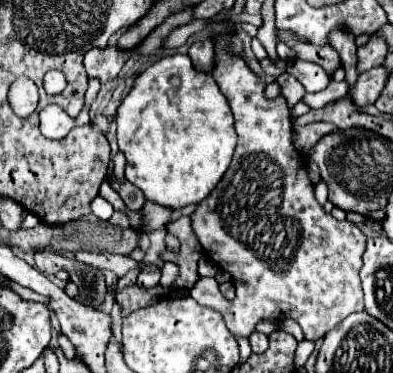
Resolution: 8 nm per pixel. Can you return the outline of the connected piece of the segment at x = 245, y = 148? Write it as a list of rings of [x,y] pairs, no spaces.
[[[227,32],[225,36],[219,36],[215,40],[215,68],[213,68],[213,78],[217,82],[217,86],[221,88],[223,96],[229,100],[229,106],[235,114],[235,130],[237,130],[237,148],[235,148],[235,154],[233,154],[233,160],[227,168],[227,172],[223,174],[221,182],[215,186],[215,190],[207,196],[207,200],[203,200],[197,210],[191,214],[193,218],[193,230],[203,246],[203,252],[207,254],[207,258],[213,260],[213,264],[217,264],[221,270],[229,272],[231,274],[231,280],[233,280],[233,286],[237,290],[237,296],[233,300],[223,300],[221,304],[201,304],[201,306],[209,306],[209,308],[215,308],[219,310],[219,314],[223,316],[229,332],[233,336],[243,336],[247,338],[253,330],[255,330],[255,324],[259,320],[283,320],[283,318],[293,318],[295,322],[299,322],[299,326],[303,328],[303,334],[307,340],[319,340],[323,338],[329,330],[333,330],[339,322],[343,322],[349,314],[353,312],[361,312],[363,310],[363,290],[361,290],[361,284],[359,284],[359,270],[363,266],[363,252],[365,252],[365,236],[363,232],[351,224],[351,222],[337,222],[333,216],[327,216],[325,210],[317,204],[315,196],[313,196],[313,184],[307,176],[307,168],[301,166],[303,164],[303,158],[301,154],[295,150],[293,146],[293,126],[291,126],[291,114],[289,114],[289,106],[285,102],[283,96],[277,96],[273,100],[267,100],[263,96],[263,90],[265,90],[265,84],[259,76],[255,76],[247,64],[239,58],[239,56],[227,56],[227,52],[231,52],[231,36],[233,32]]]

